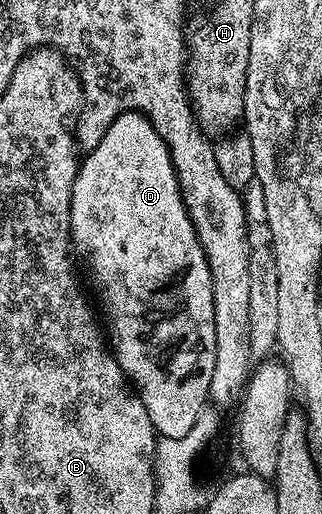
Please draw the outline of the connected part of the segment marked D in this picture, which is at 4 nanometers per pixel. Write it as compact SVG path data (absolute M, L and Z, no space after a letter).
M124 111L103 133L103 141L95 145L88 152L89 155L80 160L75 177L75 185L71 193L71 237L76 248L75 255L78 260L85 262L85 271L97 290L97 299L101 302L100 314L105 314L104 322L107 324L107 335L111 340L111 350L117 360L126 380L135 388L135 393L143 401L147 409L147 417L151 417L154 432L165 438L184 437L191 430L195 419L201 410L207 407L209 399L209 386L211 373L215 373L215 305L213 304L213 286L209 263L201 243L197 240L197 230L189 219L185 202L181 199L181 186L177 183L177 174L173 168L173 159L169 155L167 145L159 133L155 133L153 122L140 111Z

